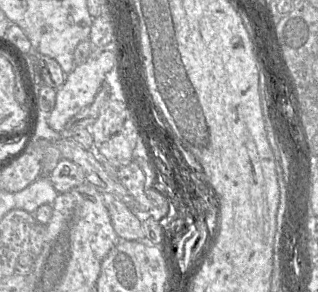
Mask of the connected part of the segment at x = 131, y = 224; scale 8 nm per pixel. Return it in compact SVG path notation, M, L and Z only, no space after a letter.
M102 192L102 199L119 239L145 240L142 222L134 212L111 193Z

